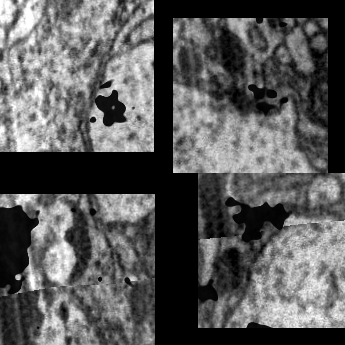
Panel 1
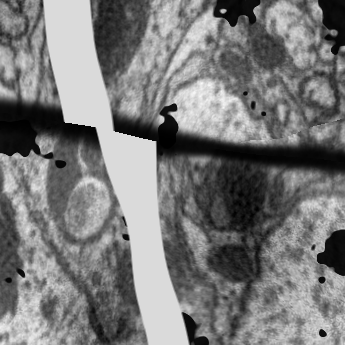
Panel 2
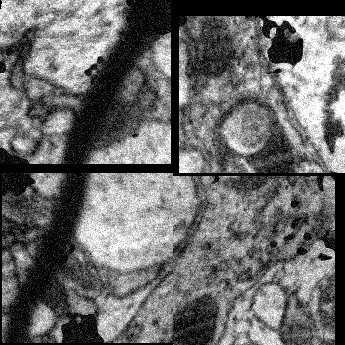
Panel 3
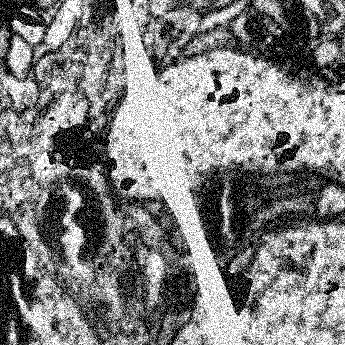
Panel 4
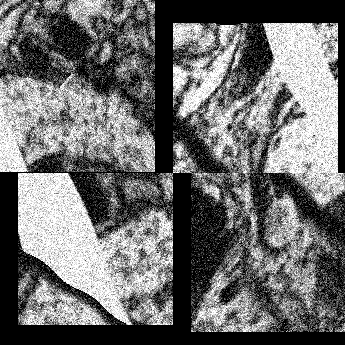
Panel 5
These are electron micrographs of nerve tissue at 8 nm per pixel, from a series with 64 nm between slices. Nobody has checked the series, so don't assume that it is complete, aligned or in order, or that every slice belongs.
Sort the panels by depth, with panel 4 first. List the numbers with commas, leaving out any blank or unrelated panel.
4, 1, 5, 2, 3

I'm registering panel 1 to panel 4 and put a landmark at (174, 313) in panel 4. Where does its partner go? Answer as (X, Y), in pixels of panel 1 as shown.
(227, 290)

